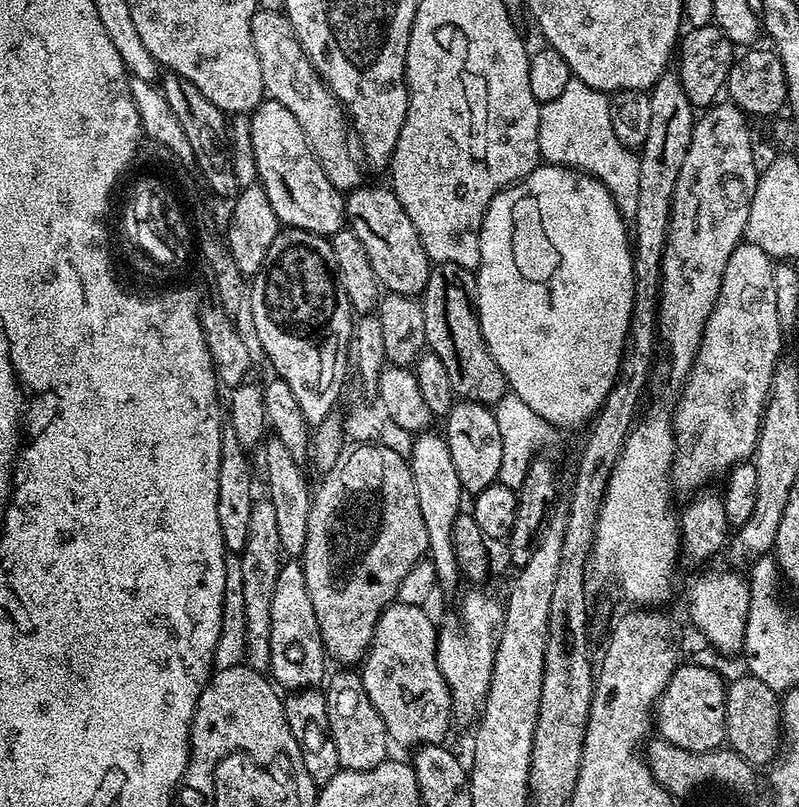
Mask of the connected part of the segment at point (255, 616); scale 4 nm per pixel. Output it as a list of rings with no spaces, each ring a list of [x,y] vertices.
[[[258,498],[250,510],[250,531],[246,546],[239,552],[242,566],[242,595],[246,605],[246,664],[261,673],[267,673],[272,663],[270,650],[270,605],[274,602],[274,586],[278,586],[278,570],[284,556],[282,538],[278,531],[278,517],[267,498]]]

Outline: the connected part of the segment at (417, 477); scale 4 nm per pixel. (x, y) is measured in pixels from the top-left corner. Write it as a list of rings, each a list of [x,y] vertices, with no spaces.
[[[425,430],[415,437],[410,463],[414,474],[414,490],[418,490],[418,510],[422,510],[422,522],[426,522],[428,539],[427,559],[434,562],[434,574],[439,587],[456,588],[462,584],[458,558],[454,554],[454,518],[462,511],[460,504],[466,499],[464,487],[458,482],[454,461],[450,458],[450,446],[436,430]]]

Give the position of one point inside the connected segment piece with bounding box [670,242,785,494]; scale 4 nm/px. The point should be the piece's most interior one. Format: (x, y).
(717, 421)

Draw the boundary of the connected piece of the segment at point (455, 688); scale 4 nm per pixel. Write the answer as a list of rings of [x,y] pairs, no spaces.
[[[483,589],[470,590],[460,604],[458,621],[448,620],[437,631],[436,657],[450,690],[452,718],[457,725],[471,725],[484,711],[493,671],[497,633],[504,616],[504,606],[500,600],[482,592]]]

